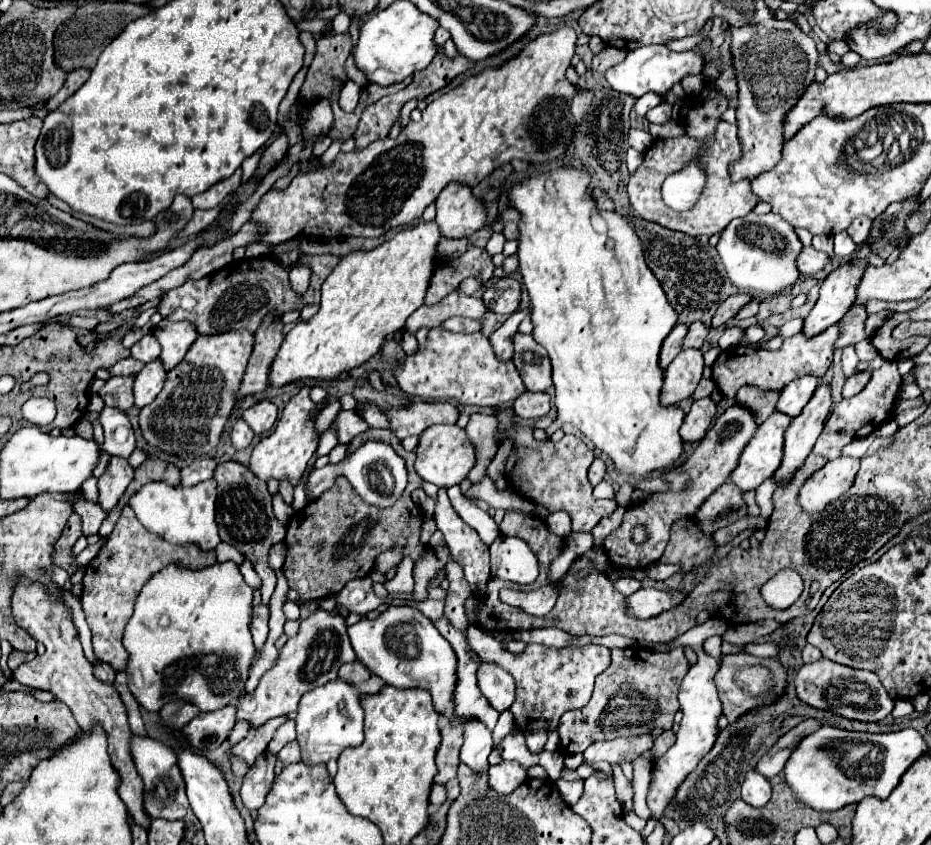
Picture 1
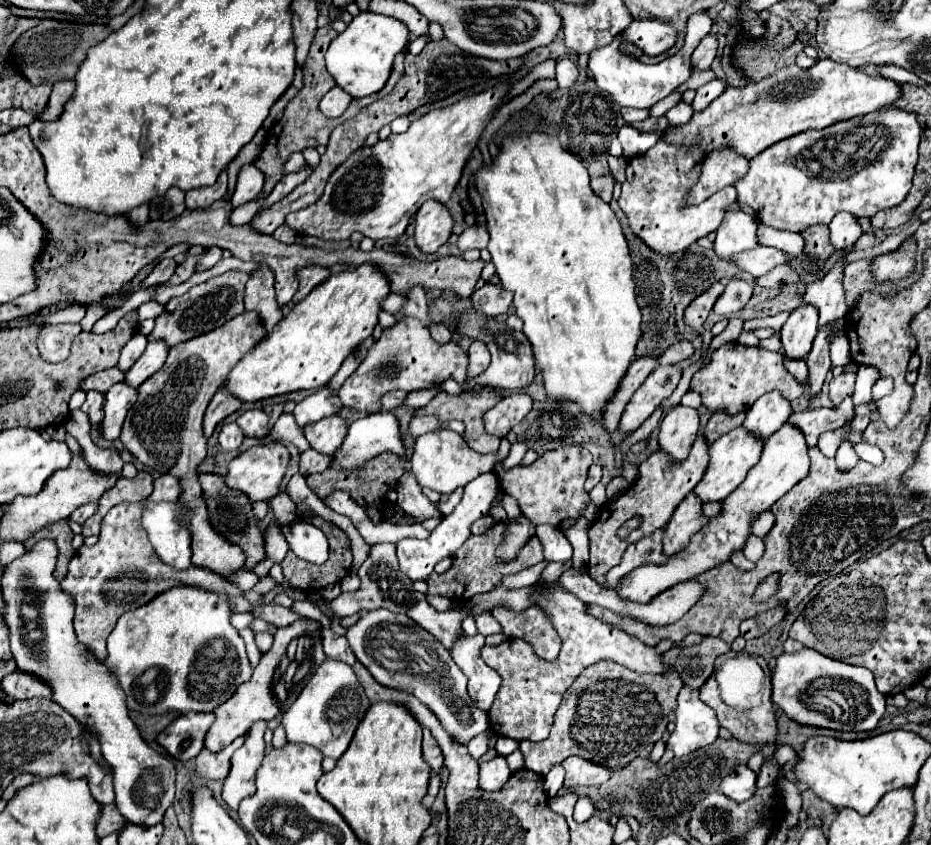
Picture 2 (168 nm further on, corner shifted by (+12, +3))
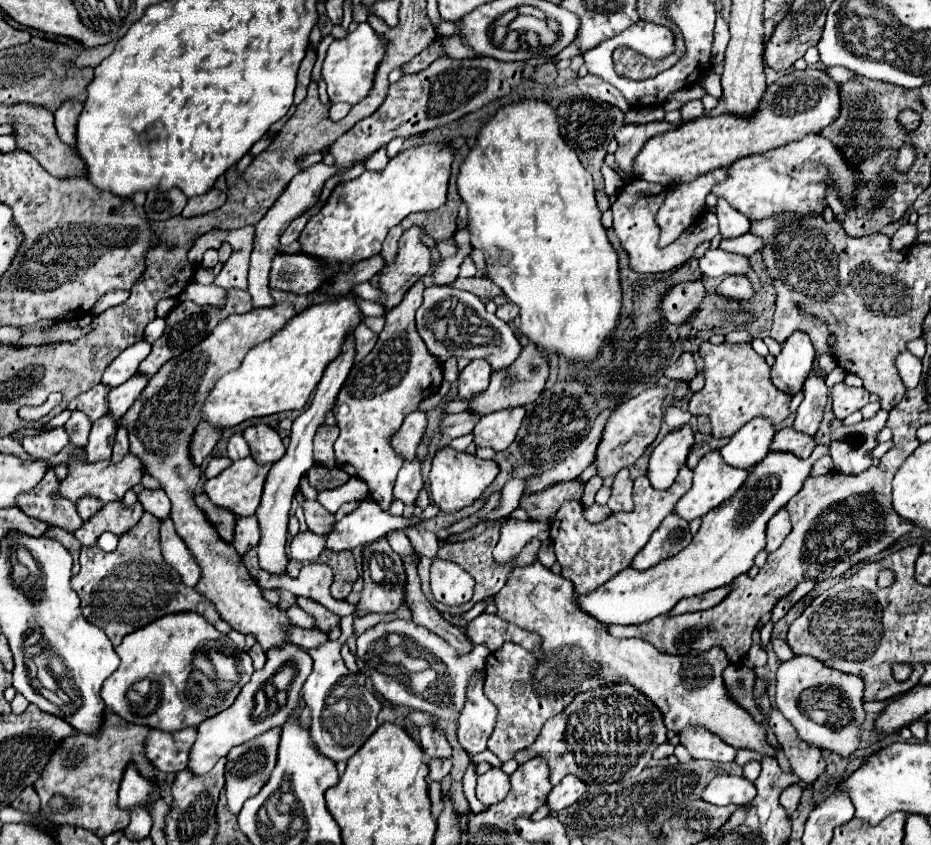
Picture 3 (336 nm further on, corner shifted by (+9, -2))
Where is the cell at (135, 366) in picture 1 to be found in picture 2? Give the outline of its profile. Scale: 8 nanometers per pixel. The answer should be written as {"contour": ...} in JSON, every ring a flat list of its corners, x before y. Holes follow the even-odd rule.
{"contour":[[110,367,110,369,104,369,96,375,90,375,88,379,84,379,80,383,80,389,82,391,98,391,98,393,106,393,112,385,120,383,124,379,124,373,118,369,118,367]]}

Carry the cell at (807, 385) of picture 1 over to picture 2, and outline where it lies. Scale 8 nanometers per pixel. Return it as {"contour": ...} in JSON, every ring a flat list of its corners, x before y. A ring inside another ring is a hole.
{"contour":[[772,391,768,395,762,395,746,411,746,419,744,419,742,427,754,439,766,441,770,435,774,435,784,425,784,421,788,419,790,413,792,413,790,403,780,399,780,395,776,395,776,391]]}

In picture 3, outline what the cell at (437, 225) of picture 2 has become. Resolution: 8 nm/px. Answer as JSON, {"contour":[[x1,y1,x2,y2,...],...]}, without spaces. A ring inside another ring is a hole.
{"contour":[[413,226,403,232,399,240,399,254,391,266,383,268,381,290,385,292,383,306,391,310,397,306,405,292,431,270,431,248,423,244,421,236,427,234,419,226]]}

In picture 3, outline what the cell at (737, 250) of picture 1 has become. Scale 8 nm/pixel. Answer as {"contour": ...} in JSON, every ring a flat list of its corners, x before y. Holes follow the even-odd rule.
{"contour":[[719,198,717,202,717,216,719,216,719,228,723,238,739,238,747,234,751,228,751,222,747,220,747,216,743,216,739,210,729,206,723,198]]}

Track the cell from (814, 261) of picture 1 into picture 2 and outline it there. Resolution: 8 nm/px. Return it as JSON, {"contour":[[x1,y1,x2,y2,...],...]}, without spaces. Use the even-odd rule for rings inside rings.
{"contour":[[754,247,752,251,742,251,738,255,732,255,730,261,740,267,742,271,754,275,754,277,762,277,768,271,772,271,776,265,788,263,786,253,774,249,774,247]]}

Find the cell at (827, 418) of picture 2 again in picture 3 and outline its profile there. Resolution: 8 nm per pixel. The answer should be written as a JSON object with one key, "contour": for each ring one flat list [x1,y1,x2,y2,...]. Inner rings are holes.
{"contour":[[789,426,775,434,771,450,773,452,793,452,801,458,809,458,815,446,817,446,817,438,807,436,805,432,795,432,793,426]]}

